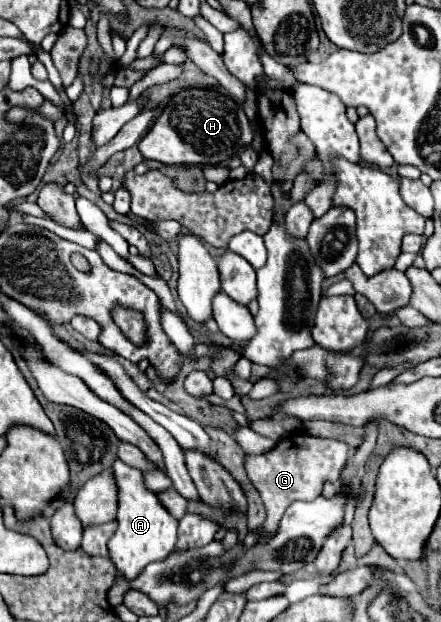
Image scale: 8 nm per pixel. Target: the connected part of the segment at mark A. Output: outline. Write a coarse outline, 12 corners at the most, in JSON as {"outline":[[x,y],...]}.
{"outline":[[113,463],[119,491],[109,555],[135,579],[177,543],[177,519],[143,473]]}

